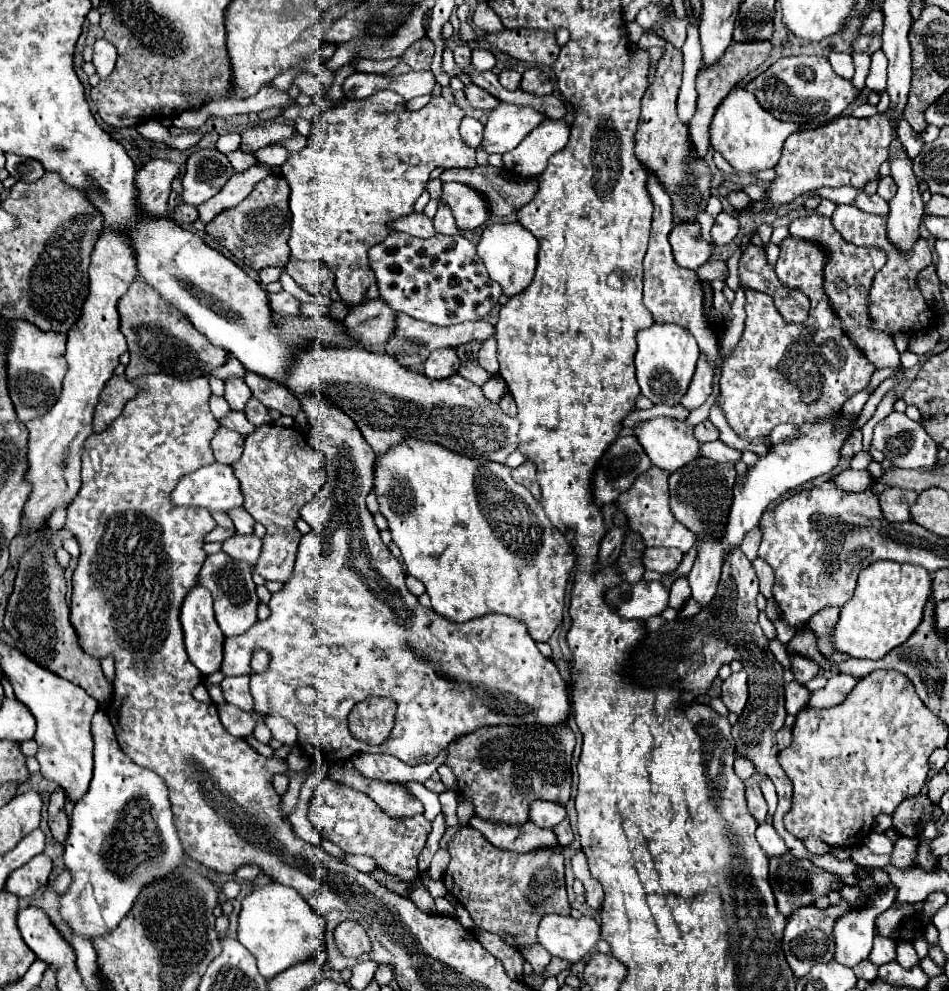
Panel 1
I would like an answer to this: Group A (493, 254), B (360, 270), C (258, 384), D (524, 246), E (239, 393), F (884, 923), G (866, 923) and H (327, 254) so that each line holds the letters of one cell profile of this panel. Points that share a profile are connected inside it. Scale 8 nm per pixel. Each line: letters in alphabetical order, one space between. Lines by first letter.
A D
B H
C
E
F
G

